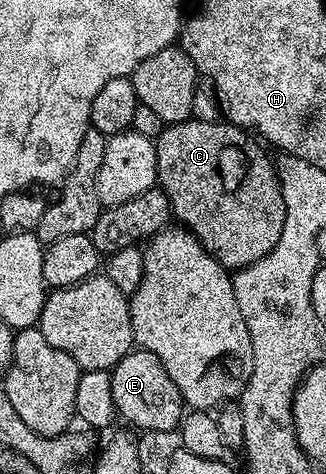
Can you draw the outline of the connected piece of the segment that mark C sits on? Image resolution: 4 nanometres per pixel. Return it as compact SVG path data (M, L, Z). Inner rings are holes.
M195 118L167 124L154 145L158 163L157 187L168 198L173 219L190 231L227 270L246 268L264 259L280 242L286 207L276 164L269 160L237 124Z

